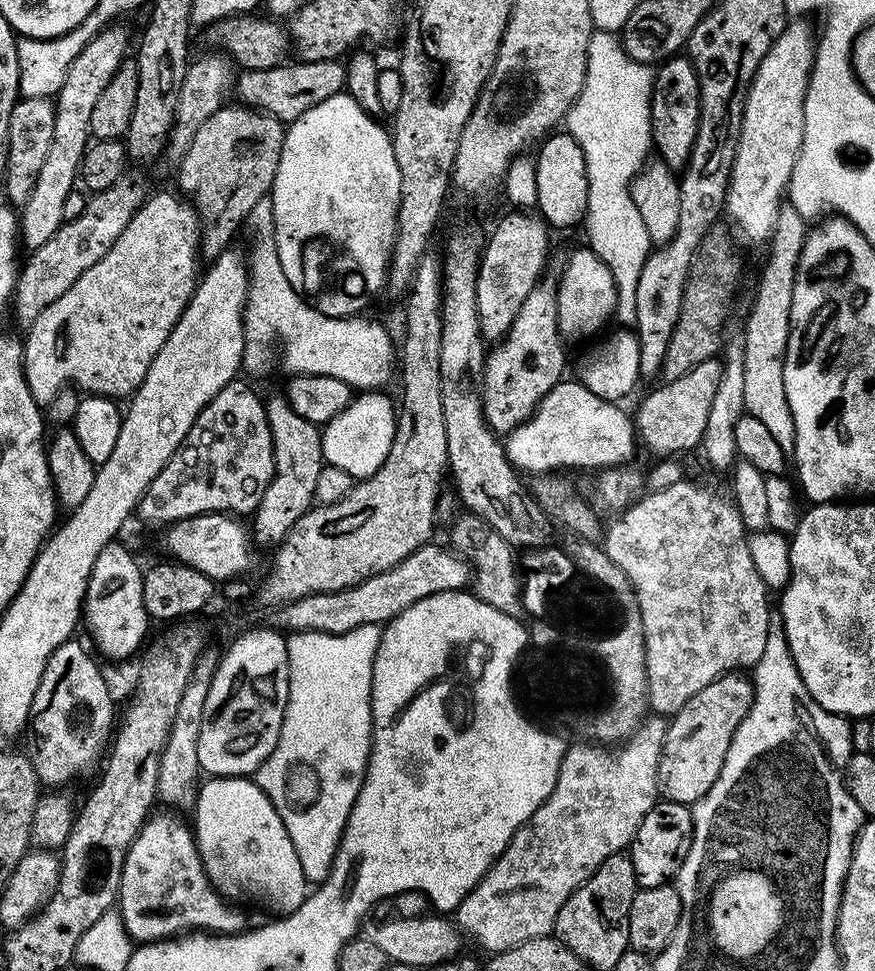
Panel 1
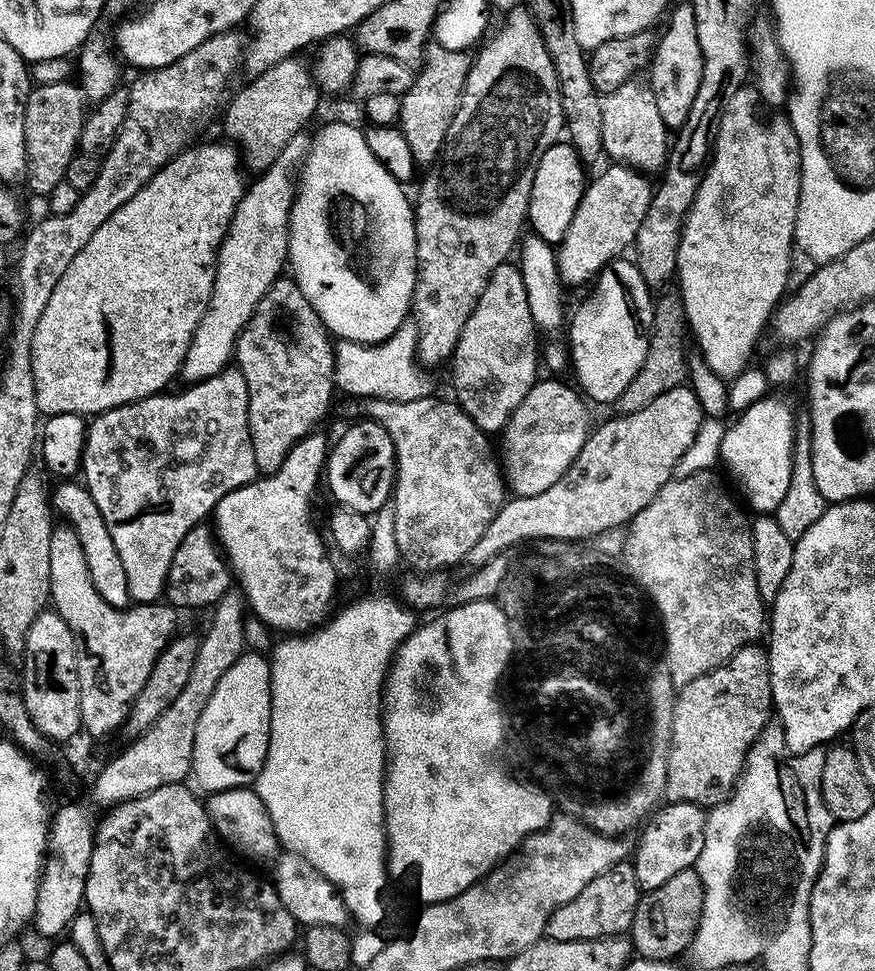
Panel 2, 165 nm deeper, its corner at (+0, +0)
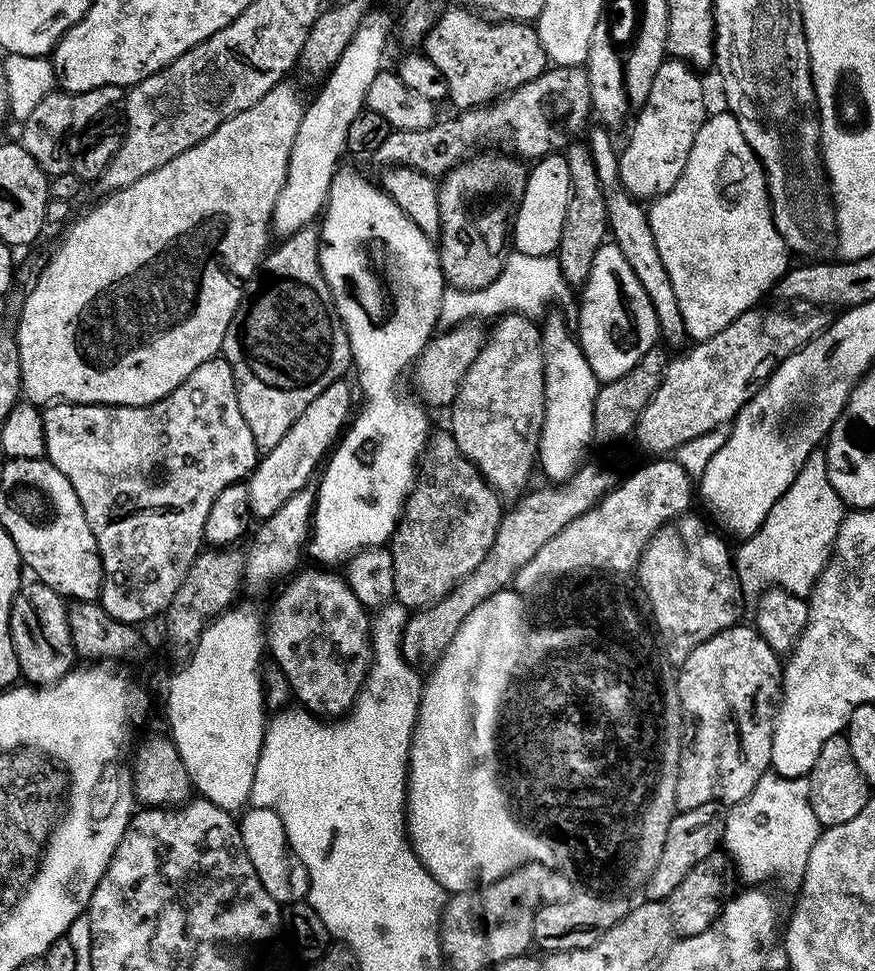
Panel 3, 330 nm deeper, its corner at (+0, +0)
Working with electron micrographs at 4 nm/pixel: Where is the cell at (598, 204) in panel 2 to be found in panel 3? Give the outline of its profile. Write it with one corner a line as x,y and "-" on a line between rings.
665,59
654,74
650,94
644,104
639,105
636,125
628,136
628,145
619,149
620,181
629,195
637,198
664,196
682,178
686,162
690,158
690,146
704,125
704,88
687,64
680,60

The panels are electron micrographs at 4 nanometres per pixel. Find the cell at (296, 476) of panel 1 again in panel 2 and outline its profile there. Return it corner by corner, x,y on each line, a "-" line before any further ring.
278,279
272,283
270,290
266,290
266,294
262,294
262,298
250,318
250,322
246,322
246,326
240,331
240,337
236,340
234,364
242,374
242,378
246,378
248,429
250,430
250,442
254,446
254,462
256,463
257,473
267,474
269,472
276,472
282,466
282,462
286,462
286,456
290,454
290,450
296,443
321,427
320,419
327,414
328,407
332,404
332,392
334,393
334,381
336,378
336,350
333,337
330,335
328,327
321,322
320,315
316,313
314,306
310,306
306,294
302,294
302,290
296,285
295,279

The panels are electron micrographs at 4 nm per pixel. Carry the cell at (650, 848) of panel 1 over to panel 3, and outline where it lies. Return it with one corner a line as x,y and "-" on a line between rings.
706,802
706,806
694,806
694,810
677,811
673,821
670,822
658,866
643,886
644,900
667,901
668,896
674,894
678,882
682,882
682,878
686,878
686,874
690,874
690,870
694,870
694,866
702,862
702,858
706,858
721,847
725,815
725,805
714,802

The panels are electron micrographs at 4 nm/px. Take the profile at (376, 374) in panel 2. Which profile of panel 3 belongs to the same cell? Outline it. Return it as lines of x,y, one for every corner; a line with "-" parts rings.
512,250
503,257
498,278
478,290
445,287
440,303
439,327
447,330
469,322
484,322
487,316
499,318
506,312
521,312
531,320
539,321
549,311
548,300
568,300
573,289
560,273
555,255
535,256

